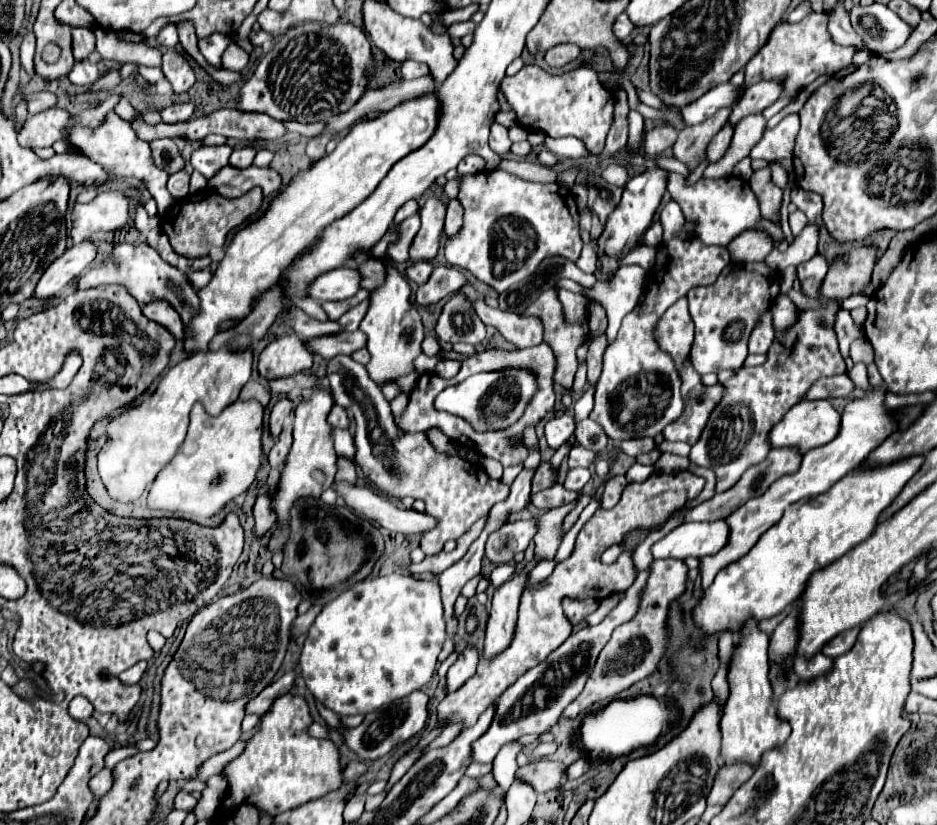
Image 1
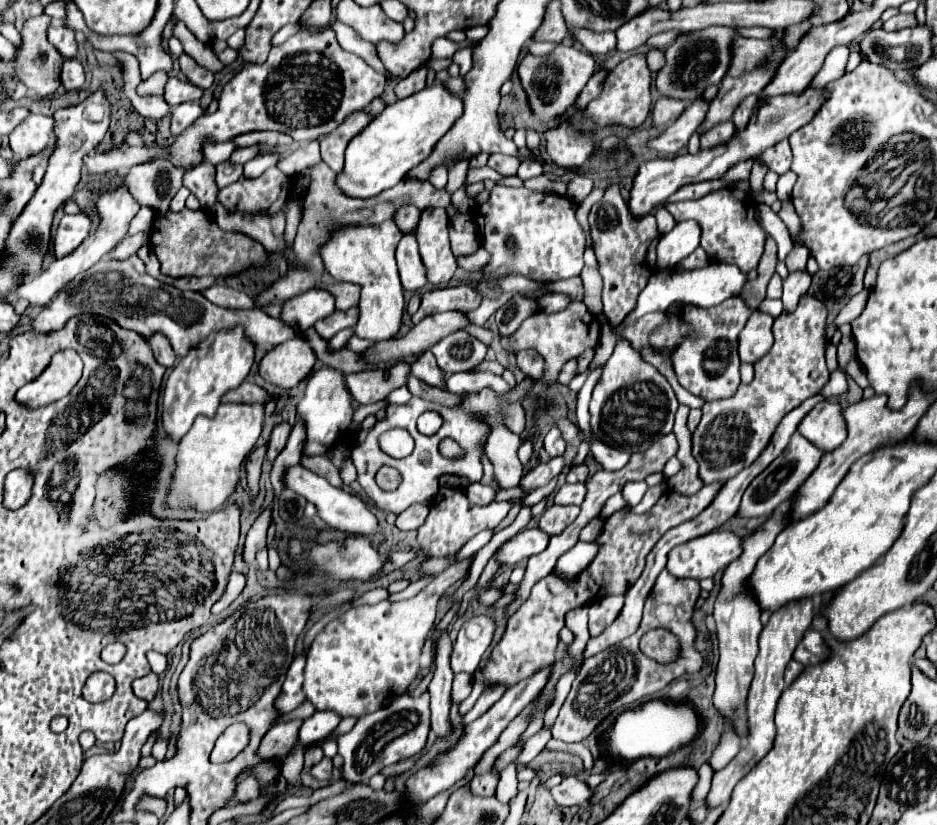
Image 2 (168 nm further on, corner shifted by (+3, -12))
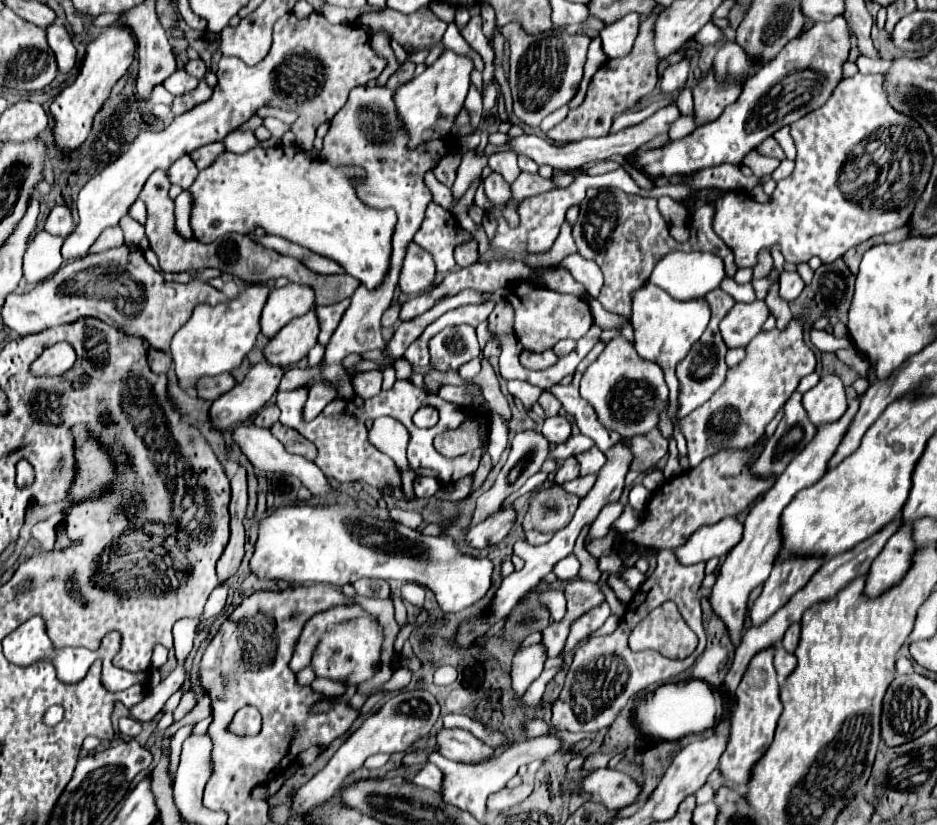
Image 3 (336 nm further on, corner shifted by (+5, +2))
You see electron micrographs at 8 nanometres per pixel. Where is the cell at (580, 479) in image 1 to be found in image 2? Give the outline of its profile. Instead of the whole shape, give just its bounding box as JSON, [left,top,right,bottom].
[554,484,586,506]

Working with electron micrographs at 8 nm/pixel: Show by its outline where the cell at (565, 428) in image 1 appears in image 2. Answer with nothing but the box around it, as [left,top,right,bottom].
[544,426,566,456]

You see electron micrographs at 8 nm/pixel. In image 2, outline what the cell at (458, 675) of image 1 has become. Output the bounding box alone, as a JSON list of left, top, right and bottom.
[450,616,496,672]

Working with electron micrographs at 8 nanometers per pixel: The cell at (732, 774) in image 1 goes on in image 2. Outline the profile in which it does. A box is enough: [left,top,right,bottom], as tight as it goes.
[706,600,814,808]

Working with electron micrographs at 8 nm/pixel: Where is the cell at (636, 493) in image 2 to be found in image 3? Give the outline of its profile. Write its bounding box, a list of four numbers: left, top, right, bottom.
[630,484,648,512]

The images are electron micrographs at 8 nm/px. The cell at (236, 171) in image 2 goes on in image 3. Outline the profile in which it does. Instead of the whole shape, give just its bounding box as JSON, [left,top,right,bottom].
[190,142,226,170]

